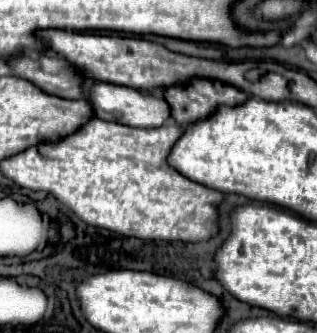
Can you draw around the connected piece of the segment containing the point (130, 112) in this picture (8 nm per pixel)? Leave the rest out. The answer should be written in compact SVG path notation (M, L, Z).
M94 82L88 86L88 100L94 106L94 114L100 120L112 120L136 128L158 128L170 118L170 106L158 92L140 92L128 86L116 86L106 82Z

